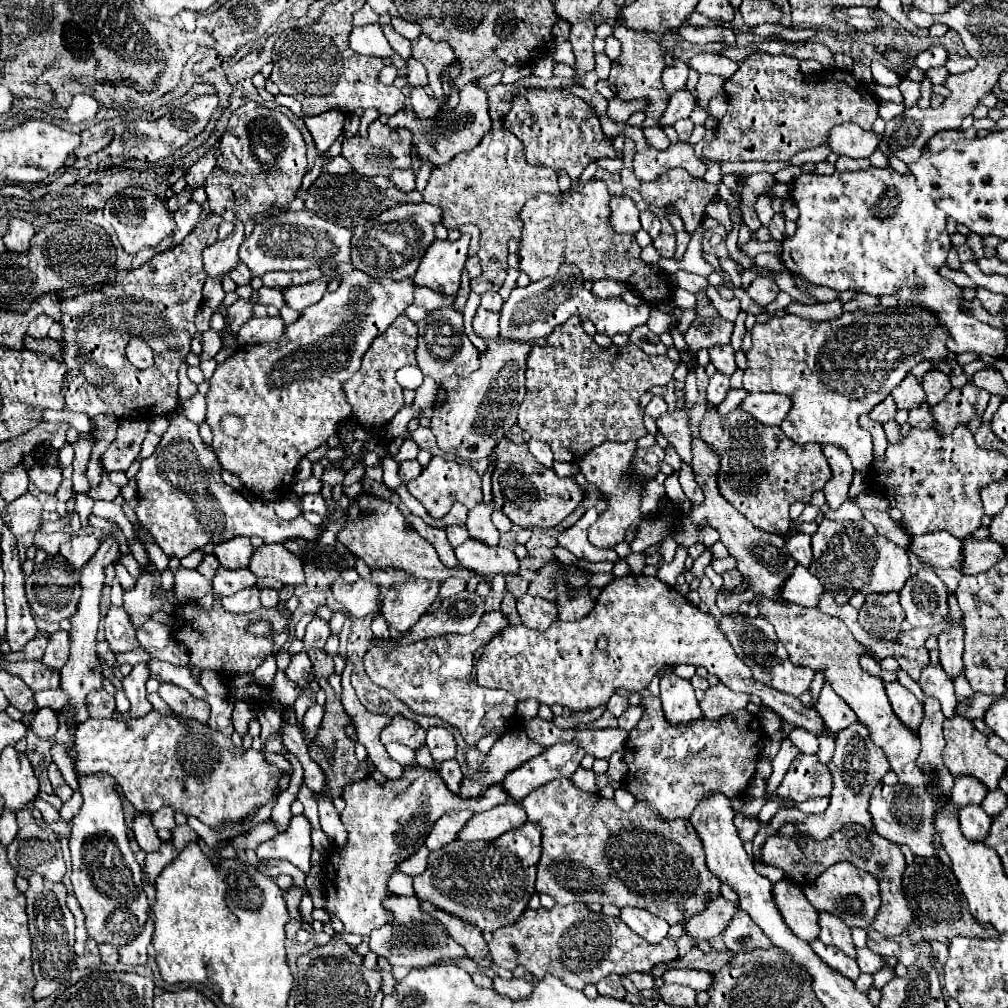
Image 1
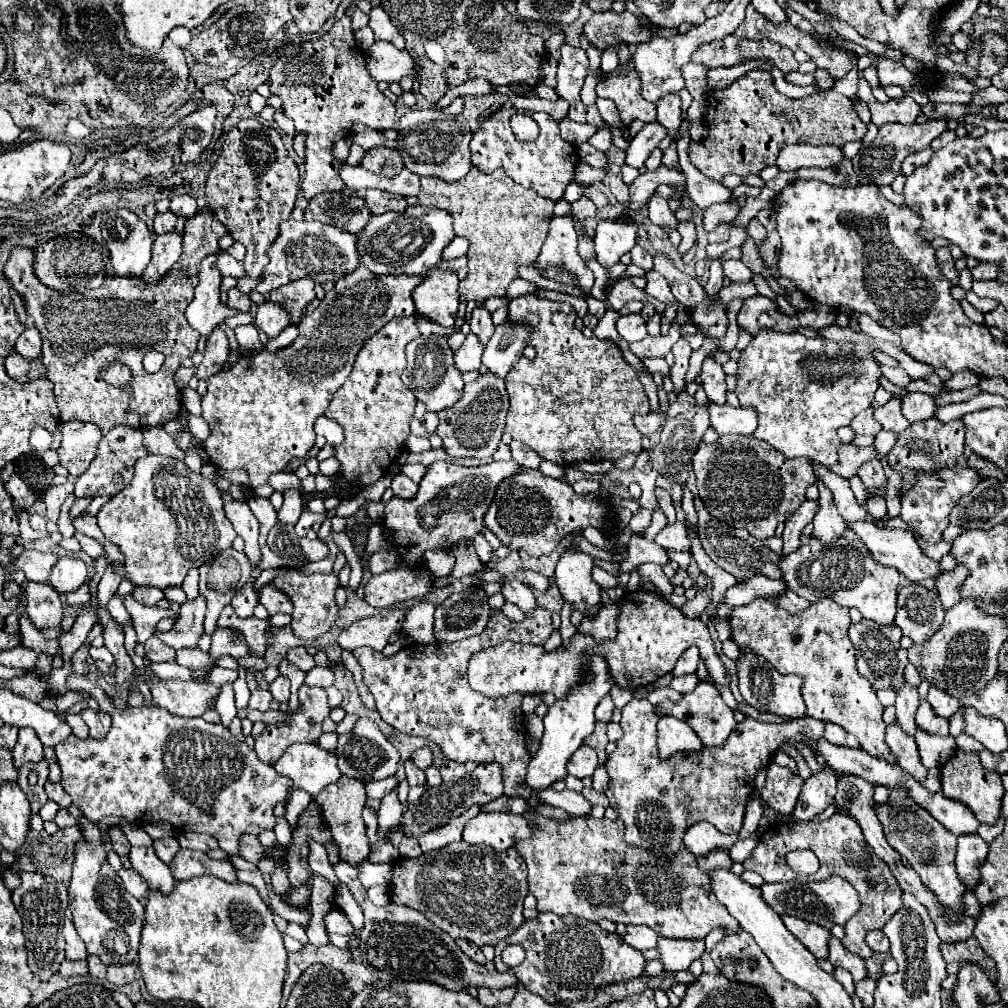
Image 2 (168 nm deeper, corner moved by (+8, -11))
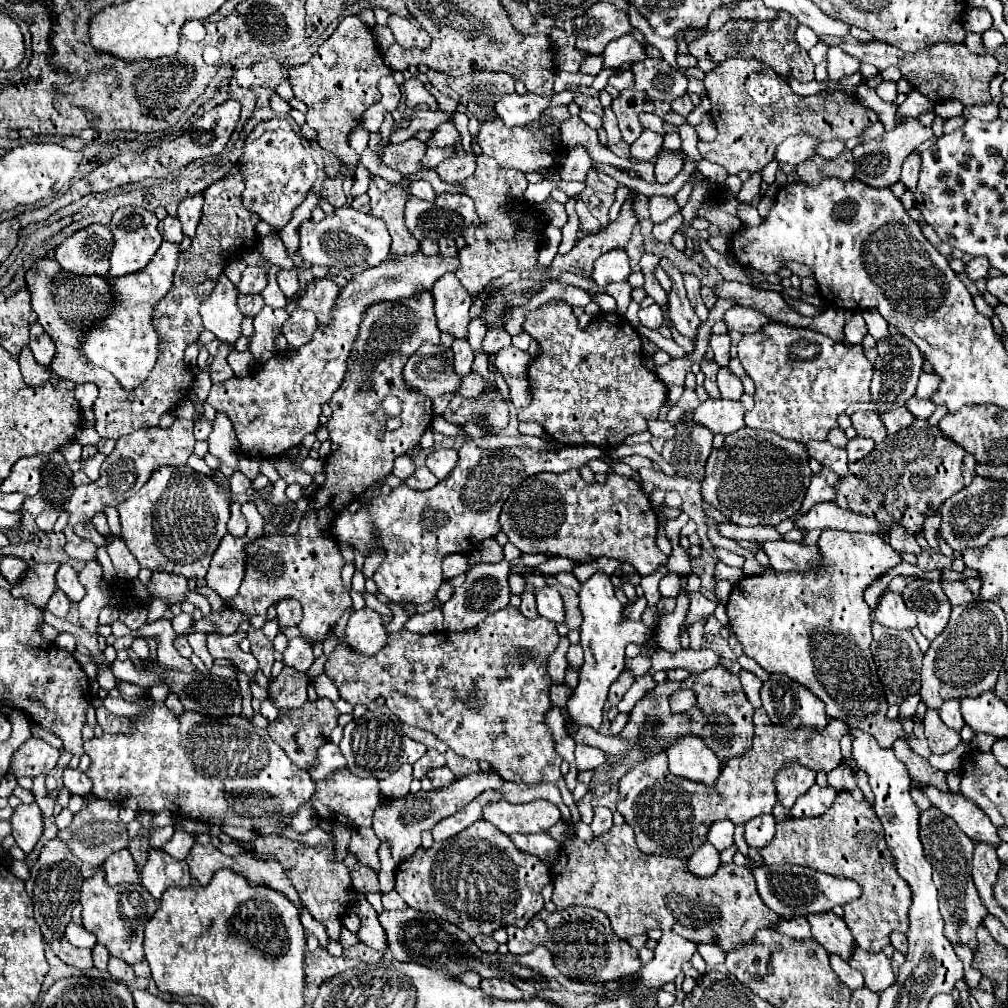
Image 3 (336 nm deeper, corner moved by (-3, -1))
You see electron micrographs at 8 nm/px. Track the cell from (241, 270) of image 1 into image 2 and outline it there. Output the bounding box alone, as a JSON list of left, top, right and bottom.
[228,288,250,312]

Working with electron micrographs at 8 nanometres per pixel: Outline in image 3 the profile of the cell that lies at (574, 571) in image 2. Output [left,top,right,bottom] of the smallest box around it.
[567,572,653,730]

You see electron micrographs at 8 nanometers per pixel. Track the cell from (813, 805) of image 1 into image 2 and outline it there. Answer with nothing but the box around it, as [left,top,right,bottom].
[794,770,836,822]

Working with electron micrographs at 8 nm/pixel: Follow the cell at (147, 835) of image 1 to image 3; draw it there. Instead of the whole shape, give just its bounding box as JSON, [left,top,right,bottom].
[141,850,193,902]

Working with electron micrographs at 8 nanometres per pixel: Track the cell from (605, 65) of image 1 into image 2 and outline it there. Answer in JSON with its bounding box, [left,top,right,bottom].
[596,98,626,130]

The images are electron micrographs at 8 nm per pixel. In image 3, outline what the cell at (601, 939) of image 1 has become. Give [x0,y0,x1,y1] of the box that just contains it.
[505,906,641,984]

